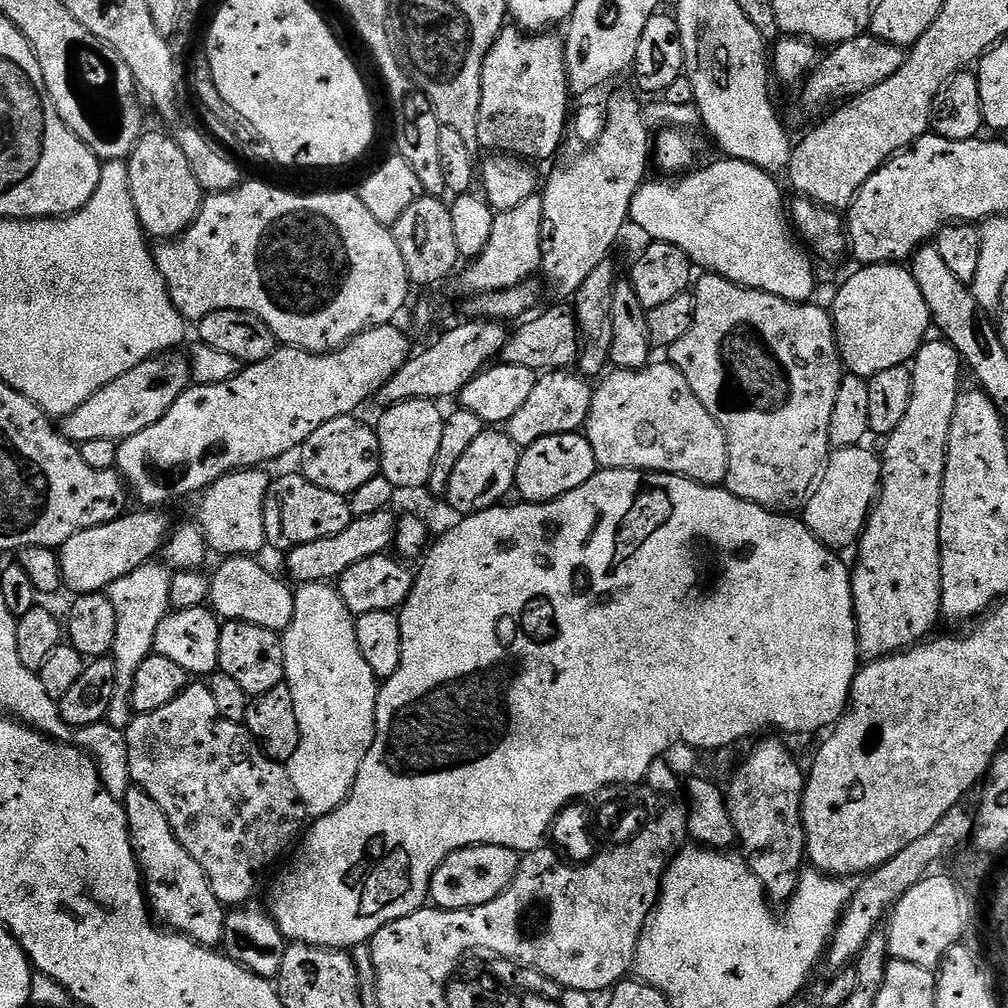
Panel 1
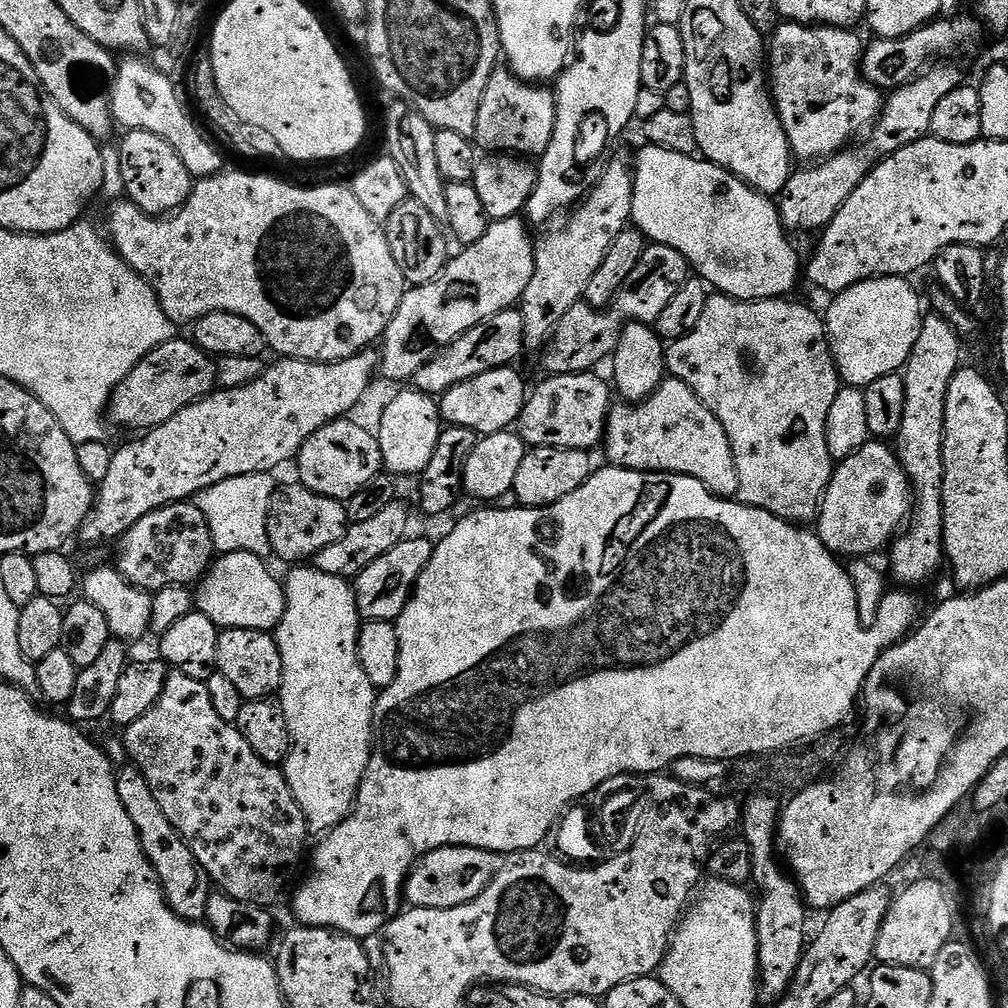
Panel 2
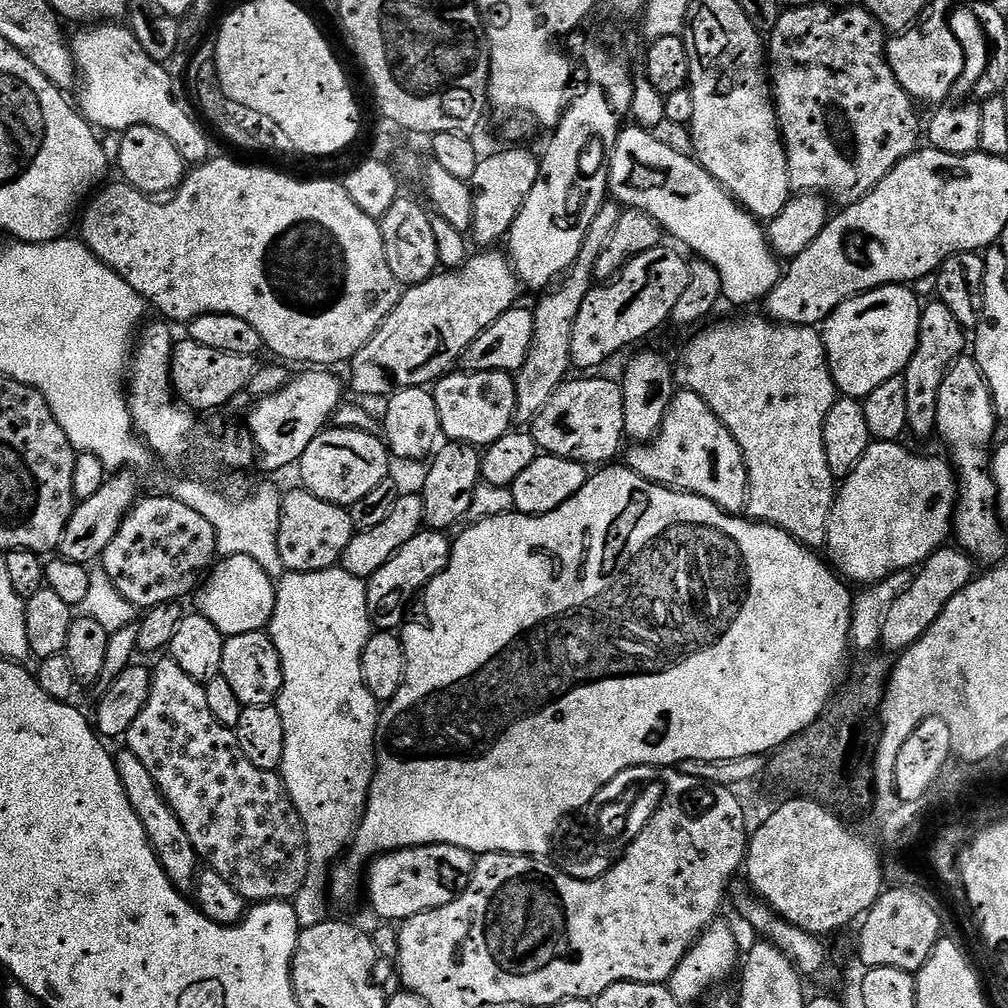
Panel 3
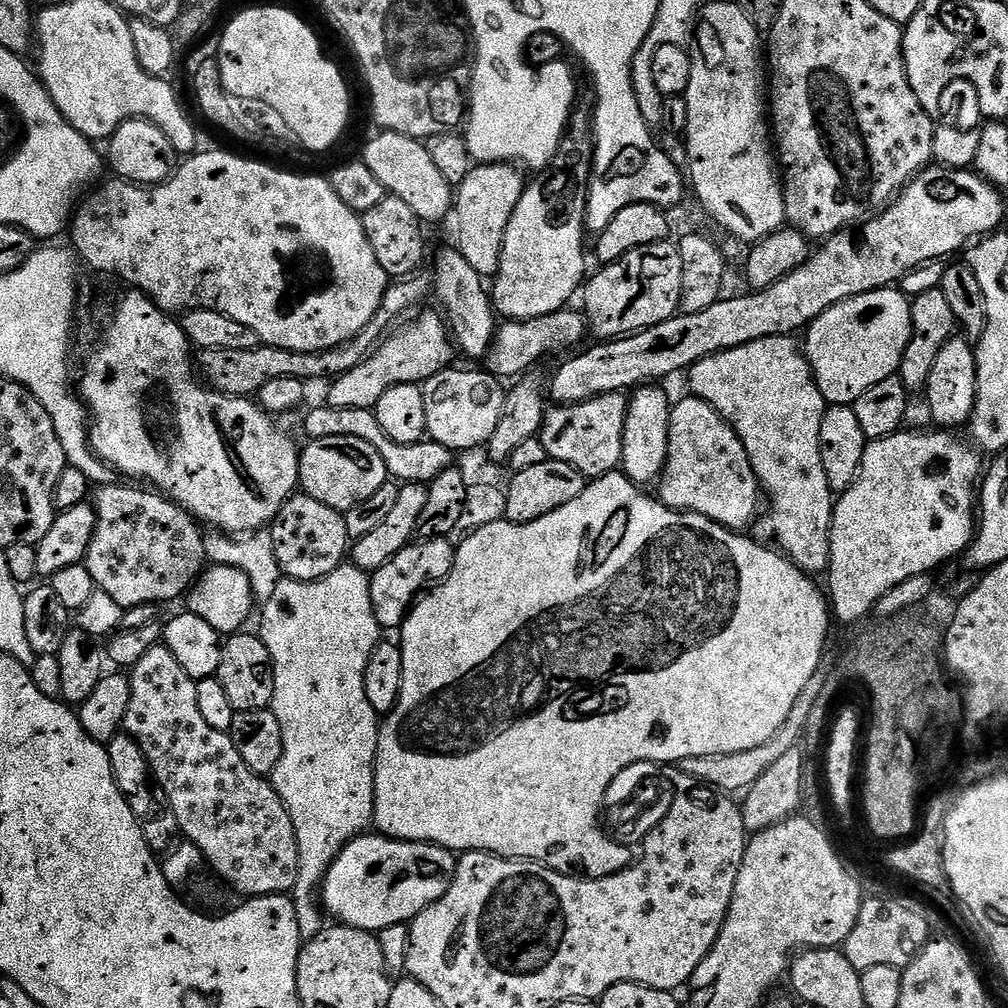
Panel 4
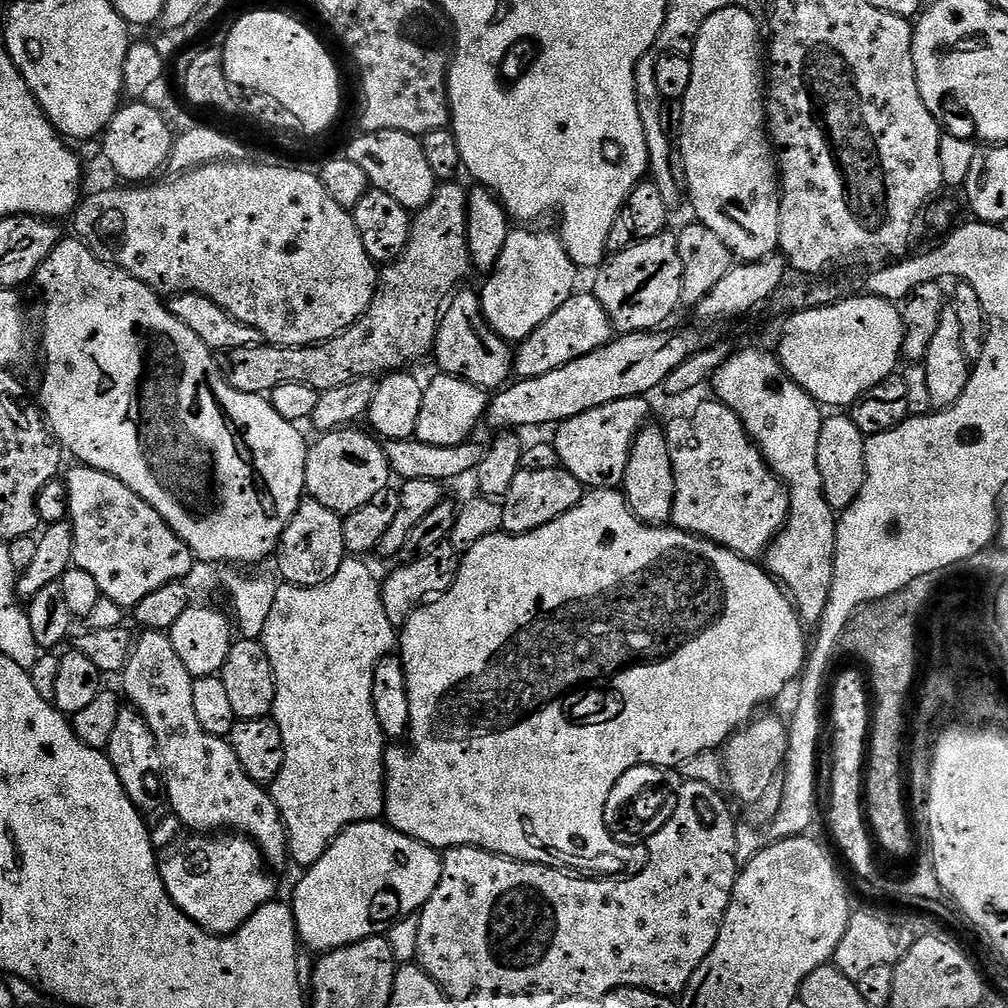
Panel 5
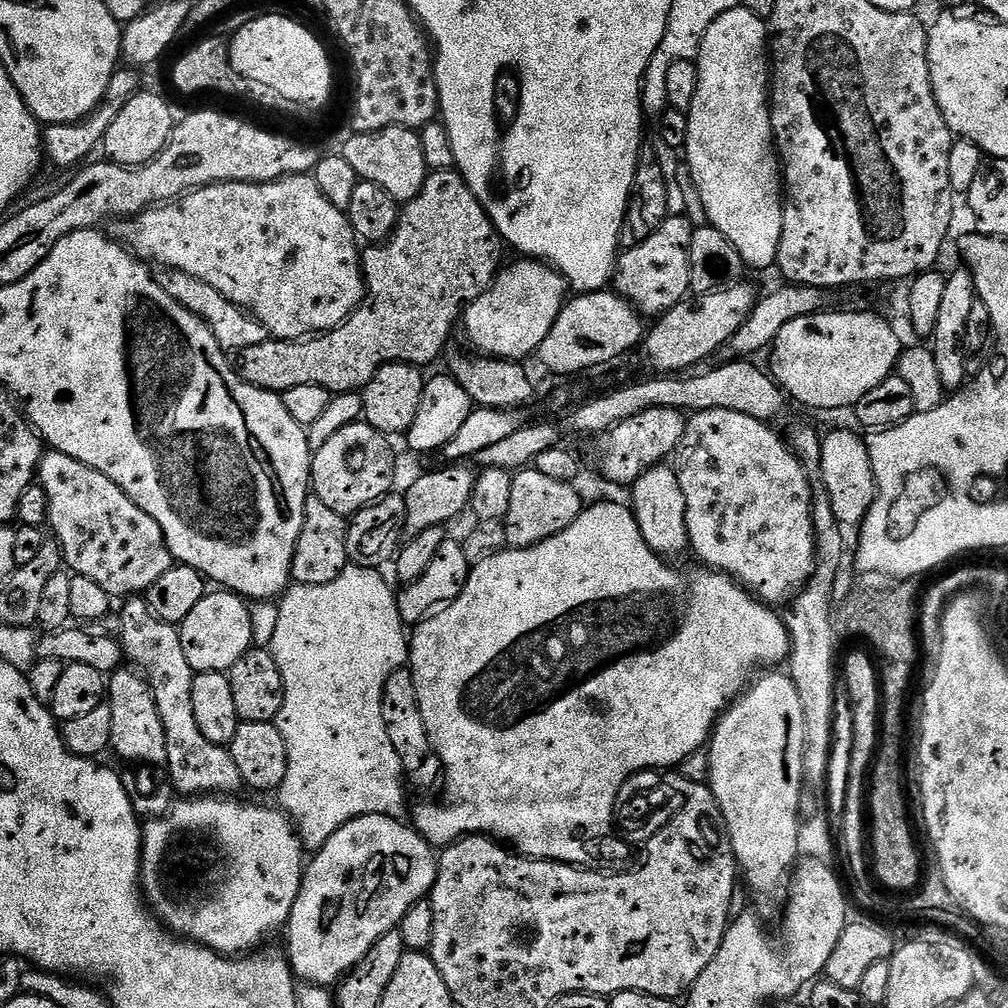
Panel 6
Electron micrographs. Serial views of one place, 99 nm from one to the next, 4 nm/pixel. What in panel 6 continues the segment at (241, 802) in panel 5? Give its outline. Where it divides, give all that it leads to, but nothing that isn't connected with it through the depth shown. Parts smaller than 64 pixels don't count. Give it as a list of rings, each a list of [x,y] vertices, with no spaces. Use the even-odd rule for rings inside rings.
[[[128,598],[118,608],[120,618],[120,647],[124,649],[127,663],[148,681],[154,694],[154,706],[158,706],[158,718],[162,718],[162,730],[166,730],[166,771],[170,783],[177,793],[184,798],[199,798],[209,794],[236,794],[245,787],[238,766],[234,766],[231,751],[225,745],[206,742],[202,730],[198,730],[198,721],[194,718],[194,673],[190,662],[186,662],[186,653],[182,651],[182,638],[177,625],[168,624],[156,617],[144,598]]]

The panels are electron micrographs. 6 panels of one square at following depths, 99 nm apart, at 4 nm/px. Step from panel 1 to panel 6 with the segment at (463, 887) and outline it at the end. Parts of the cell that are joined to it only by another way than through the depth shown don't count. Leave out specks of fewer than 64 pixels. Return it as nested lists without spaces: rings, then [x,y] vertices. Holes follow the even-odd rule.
[[[395,816],[354,818],[339,828],[307,861],[298,898],[286,925],[286,959],[301,981],[332,986],[343,980],[385,934],[399,929],[400,919],[419,900],[431,893],[436,881],[437,853],[415,827],[404,822]]]

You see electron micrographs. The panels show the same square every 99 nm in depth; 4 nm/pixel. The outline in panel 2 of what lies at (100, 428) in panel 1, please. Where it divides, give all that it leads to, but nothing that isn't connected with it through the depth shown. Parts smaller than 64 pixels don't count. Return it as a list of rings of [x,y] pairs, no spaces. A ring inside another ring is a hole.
[[[173,338],[162,342],[152,353],[137,362],[134,370],[126,374],[124,381],[112,391],[107,415],[124,428],[157,428],[162,422],[174,418],[178,410],[212,395],[217,387],[217,361],[203,352],[191,339]]]

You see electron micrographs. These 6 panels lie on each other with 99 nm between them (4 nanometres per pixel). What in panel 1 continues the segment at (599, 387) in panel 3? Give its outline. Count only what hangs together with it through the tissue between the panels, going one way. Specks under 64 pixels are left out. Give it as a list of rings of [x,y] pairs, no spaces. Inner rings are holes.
[[[548,370],[541,376],[544,377],[533,386],[532,393],[525,395],[522,406],[506,425],[506,434],[521,450],[550,434],[580,432],[588,423],[594,388],[584,376],[572,370]]]

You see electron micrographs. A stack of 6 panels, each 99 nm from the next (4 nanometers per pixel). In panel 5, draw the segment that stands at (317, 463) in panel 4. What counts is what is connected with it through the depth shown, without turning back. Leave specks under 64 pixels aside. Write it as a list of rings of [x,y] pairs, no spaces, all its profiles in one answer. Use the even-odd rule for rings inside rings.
[[[337,430],[323,433],[319,437],[320,441],[309,447],[308,457],[306,458],[306,482],[304,487],[307,495],[311,499],[322,502],[322,506],[341,514],[347,514],[366,506],[366,502],[370,502],[370,498],[374,498],[374,494],[383,492],[389,487],[390,469],[388,459],[384,453],[383,443],[367,431],[365,431],[366,433],[352,431],[356,430]]]

